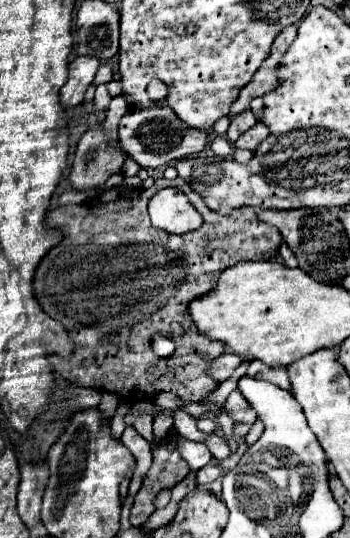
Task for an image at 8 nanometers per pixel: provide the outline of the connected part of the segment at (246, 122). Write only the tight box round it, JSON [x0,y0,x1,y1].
[227,108,257,140]

